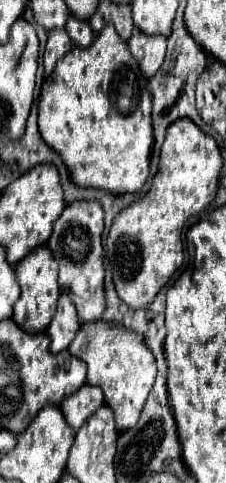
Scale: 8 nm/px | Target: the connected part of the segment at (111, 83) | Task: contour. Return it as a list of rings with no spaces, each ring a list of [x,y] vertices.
[[[105,25],[91,47],[73,47],[55,65],[41,87],[37,107],[39,133],[61,155],[75,185],[109,193],[133,193],[145,185],[153,145],[151,95],[143,89],[139,65],[113,25]]]

